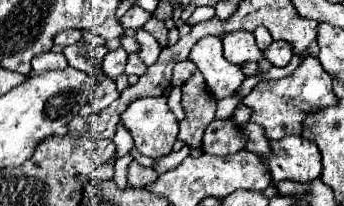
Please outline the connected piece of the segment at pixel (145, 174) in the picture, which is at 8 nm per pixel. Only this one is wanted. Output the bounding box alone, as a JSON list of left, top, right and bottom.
[128,160,158,188]

